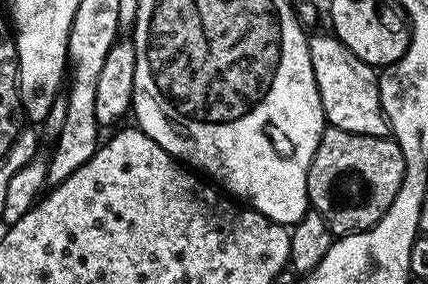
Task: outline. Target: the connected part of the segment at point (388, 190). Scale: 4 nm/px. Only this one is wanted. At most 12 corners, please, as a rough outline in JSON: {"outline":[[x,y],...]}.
{"outline":[[325,128],[308,203],[333,235],[386,215],[404,178],[391,136]]}

